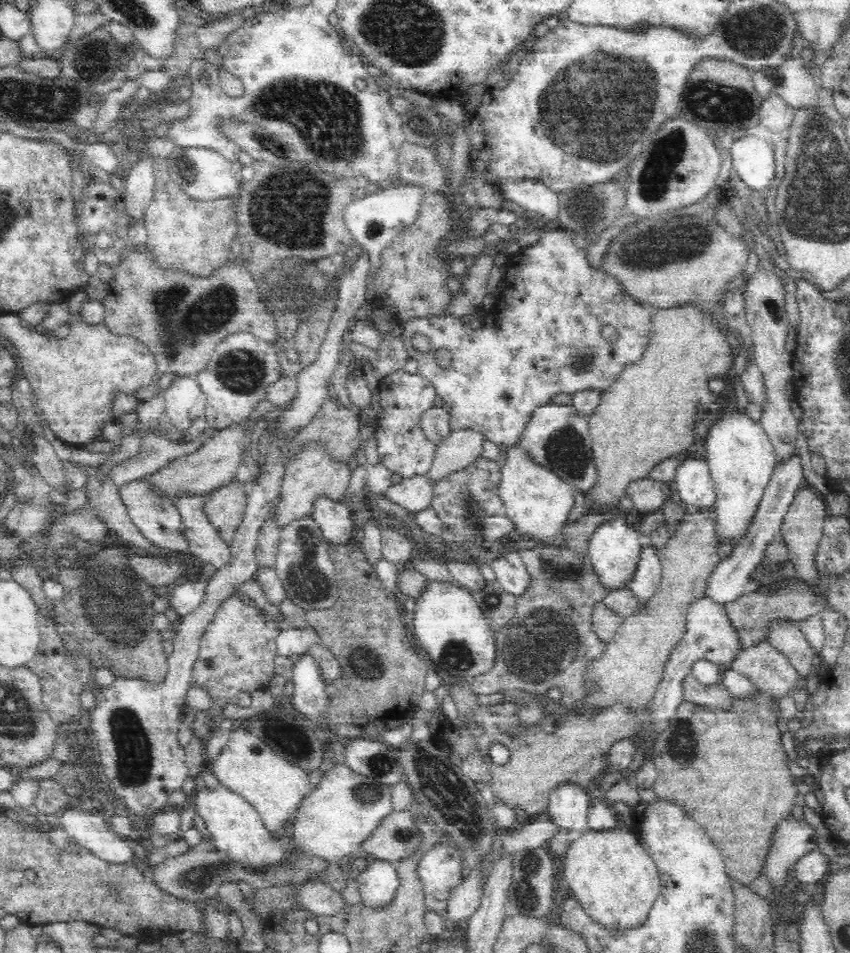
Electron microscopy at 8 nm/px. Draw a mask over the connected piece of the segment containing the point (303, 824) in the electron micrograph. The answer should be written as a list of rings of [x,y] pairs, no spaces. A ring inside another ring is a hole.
[[[336,764],[322,774],[320,782],[304,797],[295,813],[295,838],[312,853],[333,861],[350,853],[384,817],[396,811],[392,784],[358,774],[345,764]]]

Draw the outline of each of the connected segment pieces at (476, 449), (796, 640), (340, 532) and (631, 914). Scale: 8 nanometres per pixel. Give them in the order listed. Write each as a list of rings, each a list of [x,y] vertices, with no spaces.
[[[468,429],[448,433],[434,443],[434,459],[427,473],[436,479],[466,468],[474,463],[482,452],[484,439],[480,434]]]
[[[792,622],[776,623],[770,627],[768,639],[788,657],[799,677],[806,678],[814,670],[815,652],[798,626]]]
[[[315,492],[310,503],[312,503],[311,516],[329,541],[340,544],[354,539],[352,514],[339,499],[334,499],[325,492]]]
[[[616,821],[612,827],[601,829],[588,827],[570,842],[560,860],[561,877],[576,894],[580,904],[590,917],[608,927],[624,928],[640,922],[660,890],[656,862],[638,840],[639,835],[630,832],[625,823]]]

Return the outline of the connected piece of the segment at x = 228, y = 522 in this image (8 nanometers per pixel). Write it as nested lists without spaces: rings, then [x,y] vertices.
[[[234,478],[207,502],[210,521],[228,550],[247,517],[251,484],[249,479],[242,481]]]

